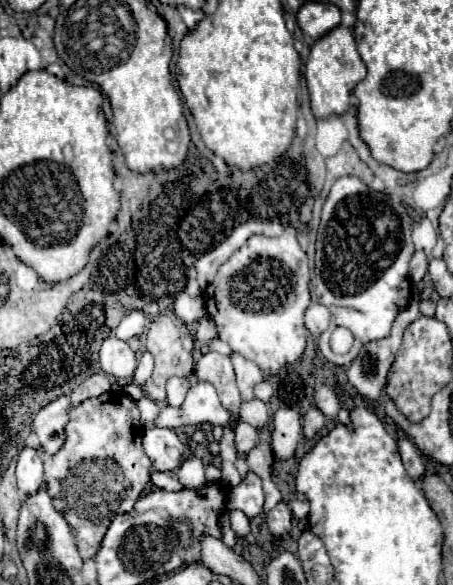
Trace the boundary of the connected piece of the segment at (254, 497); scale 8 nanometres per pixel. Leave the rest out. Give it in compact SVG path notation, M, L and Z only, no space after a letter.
M249 472L247 478L229 492L227 508L229 510L235 510L235 508L243 510L249 518L253 518L261 512L263 500L265 500L265 492L261 488L261 480L259 480L259 476Z

